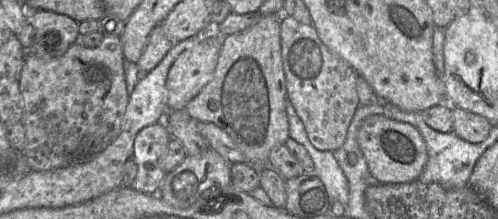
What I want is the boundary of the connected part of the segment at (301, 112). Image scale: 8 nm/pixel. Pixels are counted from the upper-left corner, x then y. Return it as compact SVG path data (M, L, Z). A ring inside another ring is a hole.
M281 16L280 40L287 98L301 119L309 141L320 151L339 149L345 142L349 125L359 106L356 72L321 42L312 24L301 24L292 17Z

